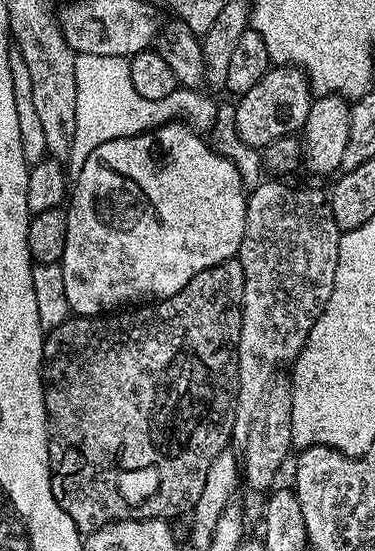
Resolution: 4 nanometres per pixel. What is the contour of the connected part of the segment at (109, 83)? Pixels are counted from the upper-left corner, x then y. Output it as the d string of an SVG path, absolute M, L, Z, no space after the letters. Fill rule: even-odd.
M84 55L75 56L76 93L80 93L84 103L96 103L98 107L90 109L122 109L122 125L146 125L150 129L158 129L162 125L181 123L202 135L210 135L216 123L219 102L205 97L198 89L179 87L164 99L144 99L136 86L132 84L132 71L127 58L116 55Z

